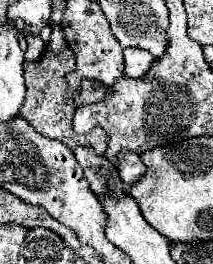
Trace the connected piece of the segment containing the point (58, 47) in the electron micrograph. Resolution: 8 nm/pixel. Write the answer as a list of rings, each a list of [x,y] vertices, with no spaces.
[[[52,24],[52,36],[46,42],[46,50],[50,50],[50,52],[62,52],[64,48],[68,48],[68,44],[64,40],[64,32],[62,32],[62,28],[58,24]]]

